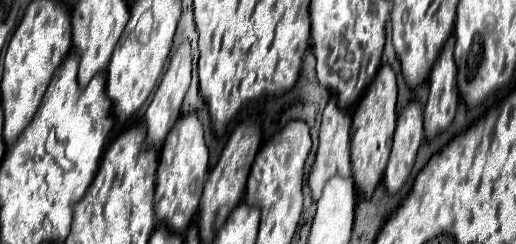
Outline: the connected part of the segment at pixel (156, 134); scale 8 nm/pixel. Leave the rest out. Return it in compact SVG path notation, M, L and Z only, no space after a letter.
M185 41L177 47L175 55L171 57L171 63L169 63L169 67L167 67L163 79L161 79L161 85L157 87L155 97L153 97L151 105L147 107L147 113L145 113L145 125L147 125L145 143L147 143L149 149L161 151L167 133L171 131L171 127L175 125L175 121L181 115L181 103L183 103L183 97L189 89L189 83L191 83L191 45L189 45L189 41Z

